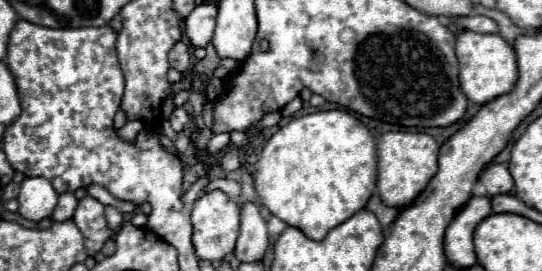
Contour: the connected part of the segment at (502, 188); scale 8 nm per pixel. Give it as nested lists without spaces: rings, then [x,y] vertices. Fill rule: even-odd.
[[[492,164],[480,174],[480,184],[486,188],[488,196],[496,194],[508,194],[514,186],[512,176],[508,172],[506,164]]]

